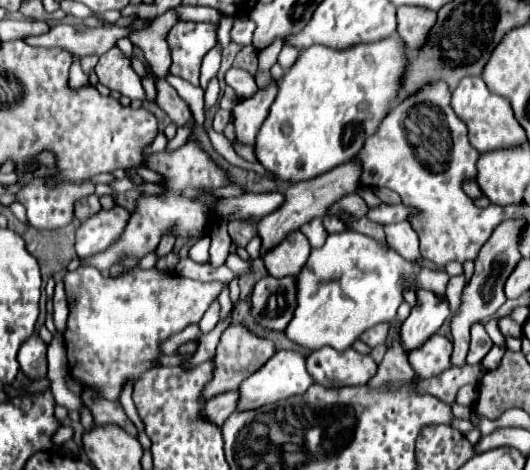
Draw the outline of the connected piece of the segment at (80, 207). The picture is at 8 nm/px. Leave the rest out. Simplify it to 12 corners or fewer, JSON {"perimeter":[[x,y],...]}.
{"perimeter":[[95,194],[75,203],[74,215],[80,221],[97,213],[101,204]]}

